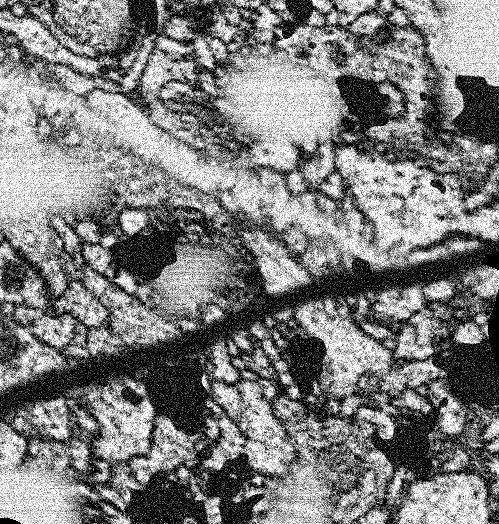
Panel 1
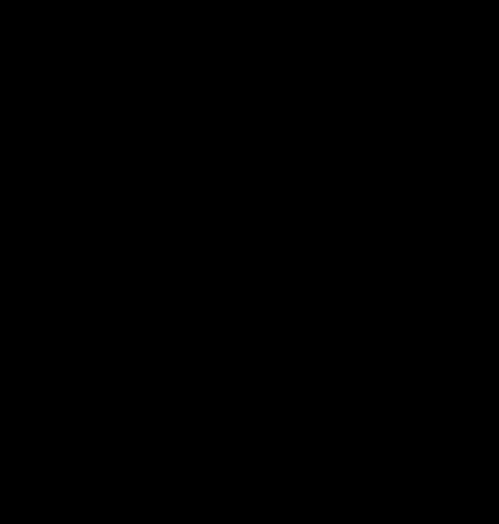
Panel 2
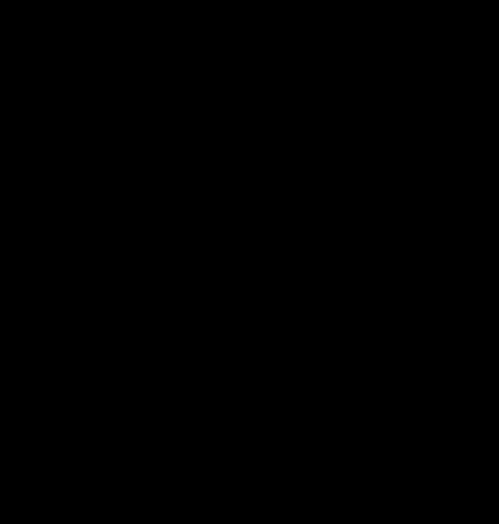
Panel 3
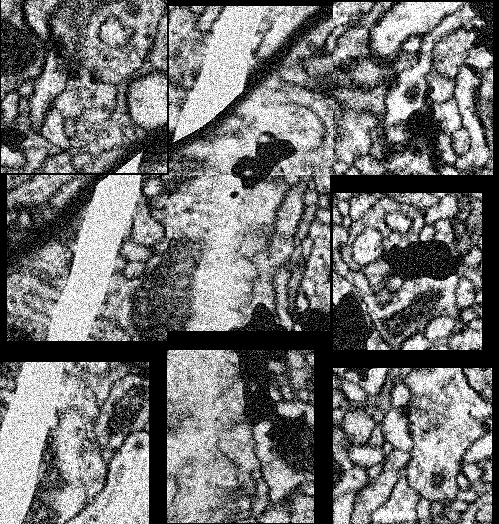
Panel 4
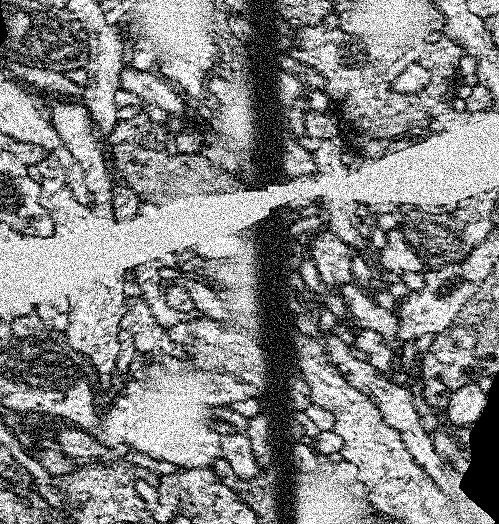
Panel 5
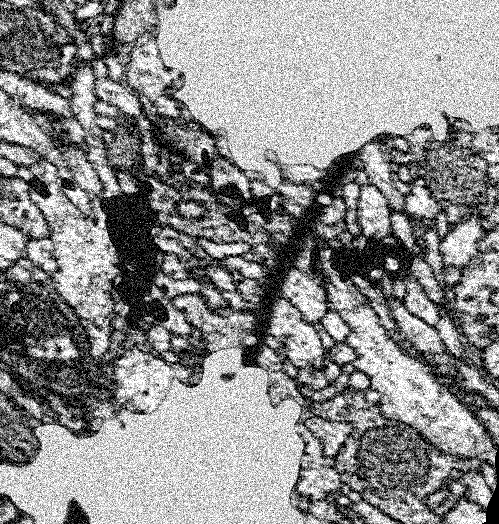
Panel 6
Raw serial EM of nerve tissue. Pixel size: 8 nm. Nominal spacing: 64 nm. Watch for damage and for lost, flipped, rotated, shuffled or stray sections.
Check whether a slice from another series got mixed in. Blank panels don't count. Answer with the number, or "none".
4

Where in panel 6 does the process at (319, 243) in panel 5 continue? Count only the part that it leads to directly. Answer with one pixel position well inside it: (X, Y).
(373, 210)

